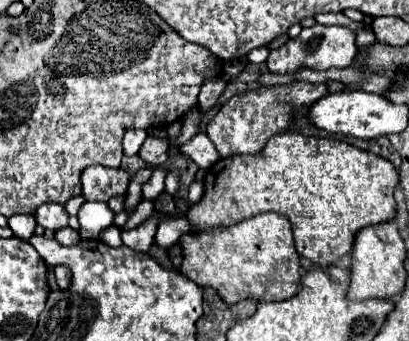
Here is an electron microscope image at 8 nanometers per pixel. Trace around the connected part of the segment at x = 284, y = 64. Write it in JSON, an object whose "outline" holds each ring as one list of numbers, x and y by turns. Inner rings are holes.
{"outline":[[314,25,308,29,302,29,302,33,296,39,290,39,284,47,270,51,266,67,272,73,296,73,300,67,310,67,316,71,326,71,332,67,344,69,352,63,356,55,356,43,354,43,354,31,350,27,326,27,326,25]]}

